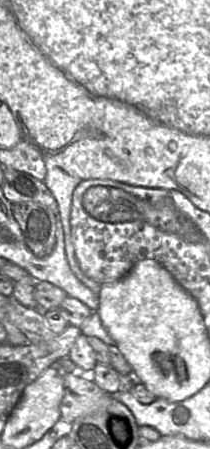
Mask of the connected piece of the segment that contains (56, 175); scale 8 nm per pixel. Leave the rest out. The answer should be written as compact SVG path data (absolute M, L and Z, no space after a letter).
M43 156L46 165L45 185L53 194L59 209L59 218L62 223L66 257L71 270L76 277L97 296L100 294L101 285L95 280L87 277L81 270L75 255L72 228L70 223L72 197L76 186L82 181L78 177L69 175L62 170L50 157Z

